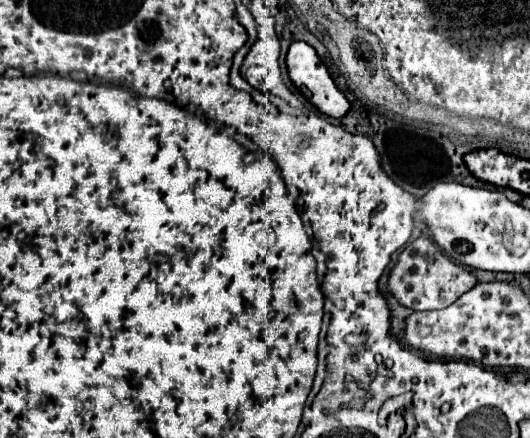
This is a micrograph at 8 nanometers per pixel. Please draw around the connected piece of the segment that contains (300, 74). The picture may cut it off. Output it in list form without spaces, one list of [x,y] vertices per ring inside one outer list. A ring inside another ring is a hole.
[[[294,42],[288,50],[288,56],[286,56],[286,66],[288,66],[288,74],[290,74],[290,80],[300,88],[308,88],[310,90],[310,100],[316,104],[316,108],[332,118],[342,118],[348,110],[350,110],[350,102],[346,100],[346,96],[336,88],[334,80],[330,78],[328,74],[328,68],[324,66],[324,62],[318,58],[316,50],[306,44],[306,42]]]

